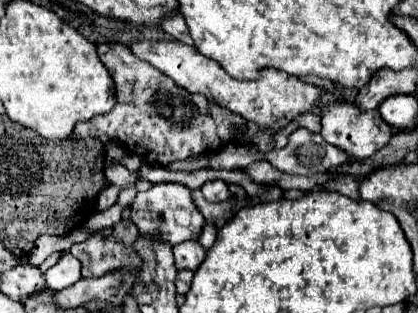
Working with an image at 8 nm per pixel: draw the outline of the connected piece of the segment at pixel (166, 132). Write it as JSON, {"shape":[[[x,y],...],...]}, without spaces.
{"shape":[[[98,45],[98,55],[116,83],[118,103],[110,113],[78,123],[72,135],[74,139],[98,137],[102,143],[112,139],[124,145],[128,153],[142,157],[142,161],[164,167],[172,161],[198,157],[216,145],[228,143],[246,125],[246,119],[210,103],[204,95],[184,91],[168,75],[162,75],[162,71],[150,63],[136,59],[124,45]]]}

